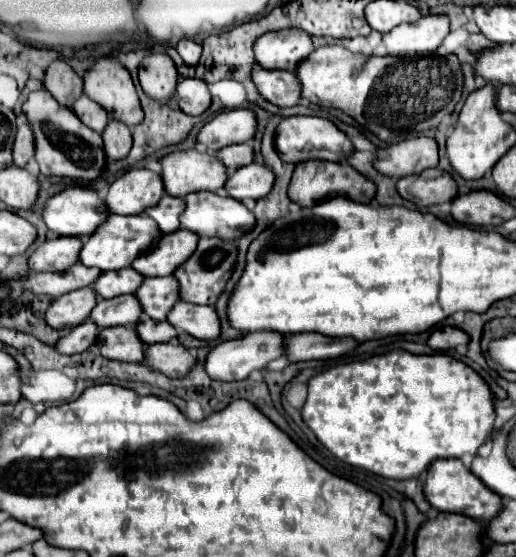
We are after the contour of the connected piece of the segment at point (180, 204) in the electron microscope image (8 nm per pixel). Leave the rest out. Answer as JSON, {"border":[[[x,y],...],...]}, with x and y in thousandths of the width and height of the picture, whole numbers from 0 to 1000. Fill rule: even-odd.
{"border":[[[318,350],[302,372],[283,375],[283,382],[306,400],[314,418],[333,418],[349,408],[349,386],[357,382],[357,357]]]}

